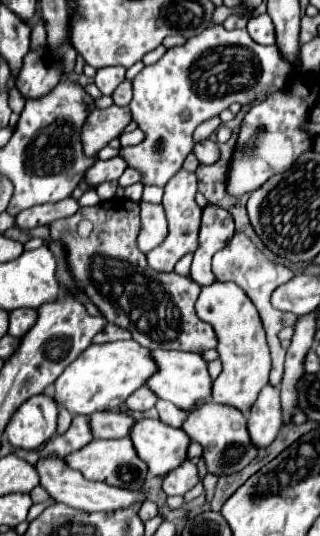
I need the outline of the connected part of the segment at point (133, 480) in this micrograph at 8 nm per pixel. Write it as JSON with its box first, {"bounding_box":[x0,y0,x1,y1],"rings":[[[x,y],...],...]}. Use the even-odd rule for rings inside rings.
{"bounding_box":[63,438,147,490],"rings":[[[129,438],[91,440],[85,448],[71,452],[63,460],[65,460],[65,464],[69,464],[69,468],[79,470],[87,480],[97,480],[97,482],[105,482],[105,484],[129,488],[129,490],[141,490],[145,476],[147,476],[147,464],[137,456]]]}

